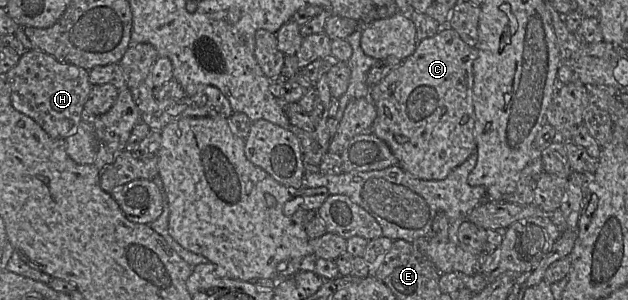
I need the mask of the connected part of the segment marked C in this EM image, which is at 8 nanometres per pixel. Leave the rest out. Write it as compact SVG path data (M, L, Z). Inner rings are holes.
M441 25L436 35L419 41L410 57L371 87L370 99L377 108L371 132L390 147L398 165L411 175L443 180L476 151L473 65L477 57L476 47L466 43L450 25Z

